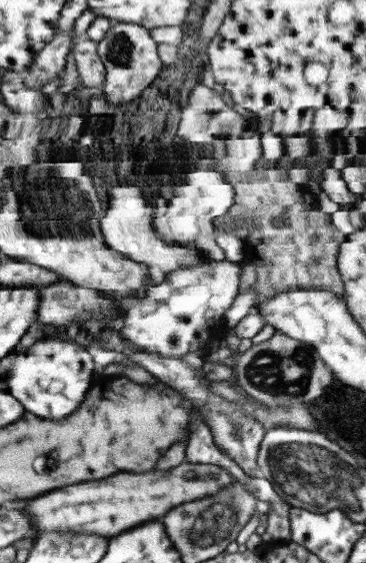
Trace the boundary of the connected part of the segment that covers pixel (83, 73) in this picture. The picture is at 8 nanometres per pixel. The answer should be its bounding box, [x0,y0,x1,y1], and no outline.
[73,38,107,88]

